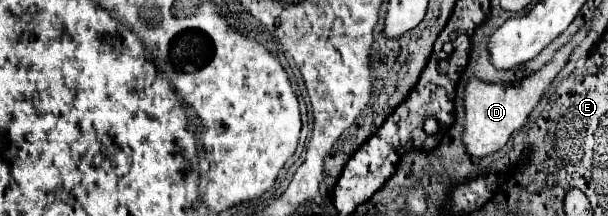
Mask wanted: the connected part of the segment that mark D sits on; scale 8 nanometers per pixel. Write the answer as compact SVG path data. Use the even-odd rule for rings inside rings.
M588 25L582 31L578 31L576 37L554 55L552 63L548 63L546 67L536 71L532 77L526 77L526 81L522 81L518 85L482 83L480 79L474 79L474 77L466 81L466 91L464 91L466 117L464 117L464 133L462 133L462 143L464 143L466 153L470 153L472 157L486 157L506 145L506 141L510 139L514 129L520 129L526 123L530 111L538 105L542 93L548 89L548 85L554 81L554 77L566 65L570 51L586 37L586 29L588 29Z

